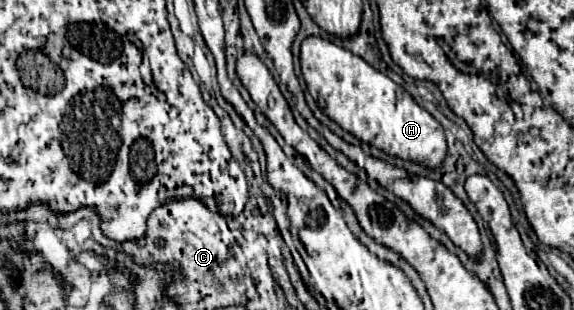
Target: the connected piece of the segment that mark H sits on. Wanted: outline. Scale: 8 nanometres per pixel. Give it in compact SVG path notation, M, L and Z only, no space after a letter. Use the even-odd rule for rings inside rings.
M307 36L301 44L301 72L311 96L319 106L323 104L323 112L343 130L387 154L415 160L429 168L443 162L447 154L443 126L421 108L405 88L369 66L361 56L355 56L331 40Z

